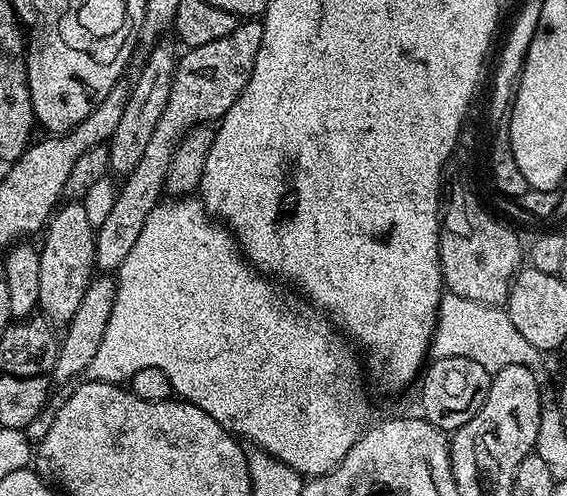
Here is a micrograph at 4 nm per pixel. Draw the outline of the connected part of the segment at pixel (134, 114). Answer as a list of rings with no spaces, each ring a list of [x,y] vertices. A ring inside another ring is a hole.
[[[158,44],[148,51],[145,67],[137,78],[137,83],[132,83],[127,100],[127,108],[123,108],[123,116],[115,127],[115,132],[107,141],[109,149],[109,170],[120,176],[127,176],[139,164],[143,151],[151,140],[151,132],[155,132],[155,124],[159,124],[159,116],[163,116],[163,108],[167,108],[167,96],[171,96],[171,84],[173,74],[177,71],[176,53],[165,47],[165,44]]]

